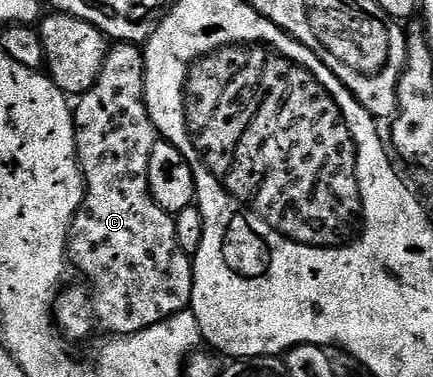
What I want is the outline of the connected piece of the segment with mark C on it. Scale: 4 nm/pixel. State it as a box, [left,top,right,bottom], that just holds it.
[53,42,195,341]

